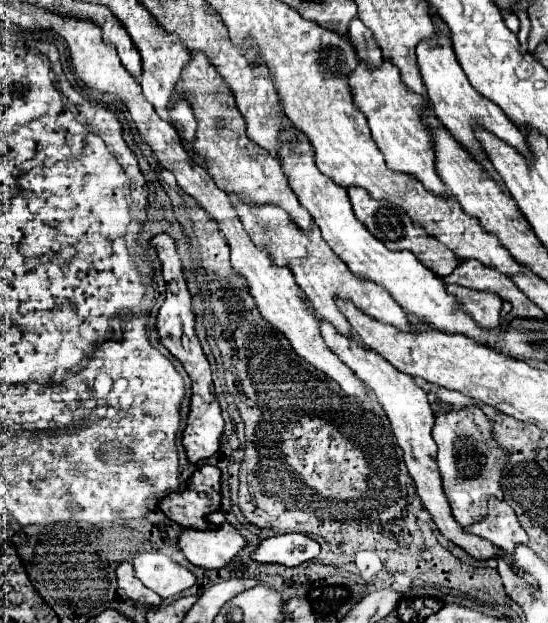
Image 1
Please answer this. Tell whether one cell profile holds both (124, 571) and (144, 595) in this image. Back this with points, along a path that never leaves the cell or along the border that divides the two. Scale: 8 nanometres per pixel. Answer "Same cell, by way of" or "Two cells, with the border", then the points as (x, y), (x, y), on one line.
Same cell, by way of (129, 587)

